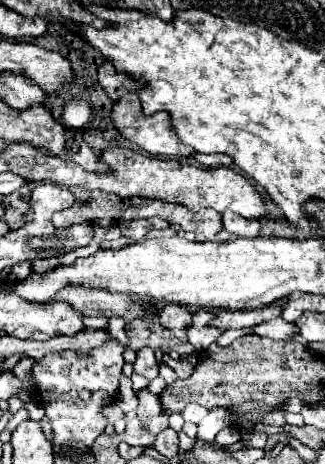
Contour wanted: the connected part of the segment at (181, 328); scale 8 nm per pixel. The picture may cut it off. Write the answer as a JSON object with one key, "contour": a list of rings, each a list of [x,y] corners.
{"contour":[[[168,304],[161,310],[159,317],[160,323],[179,340],[187,340],[185,329],[192,323],[192,314],[184,306]]]}

